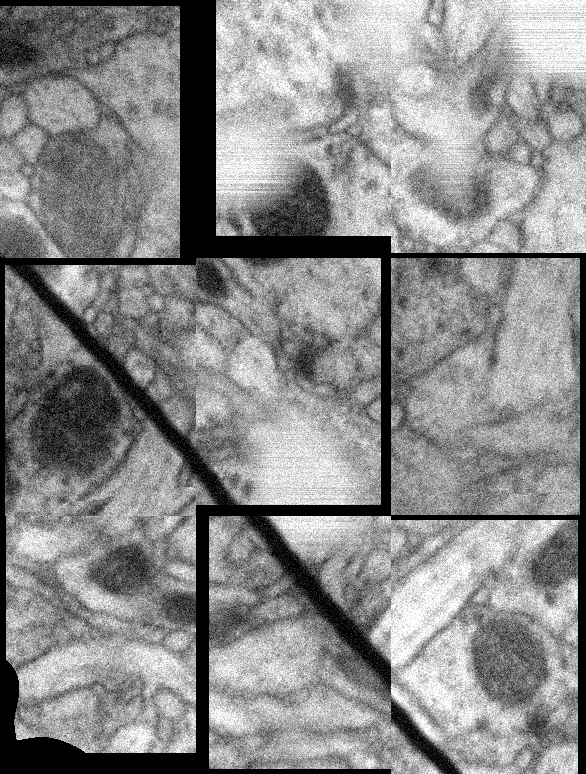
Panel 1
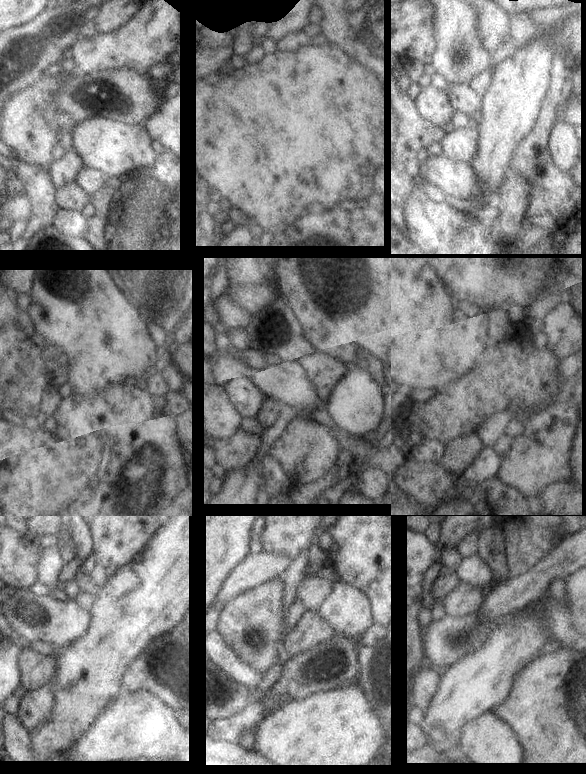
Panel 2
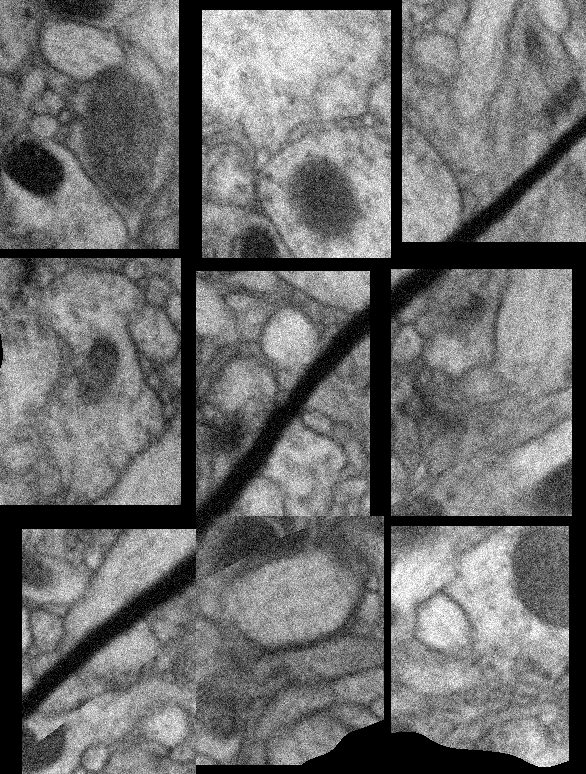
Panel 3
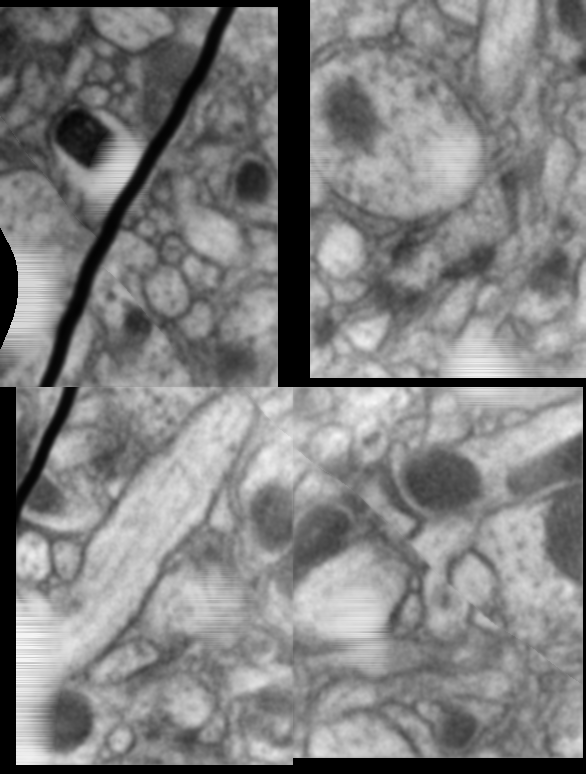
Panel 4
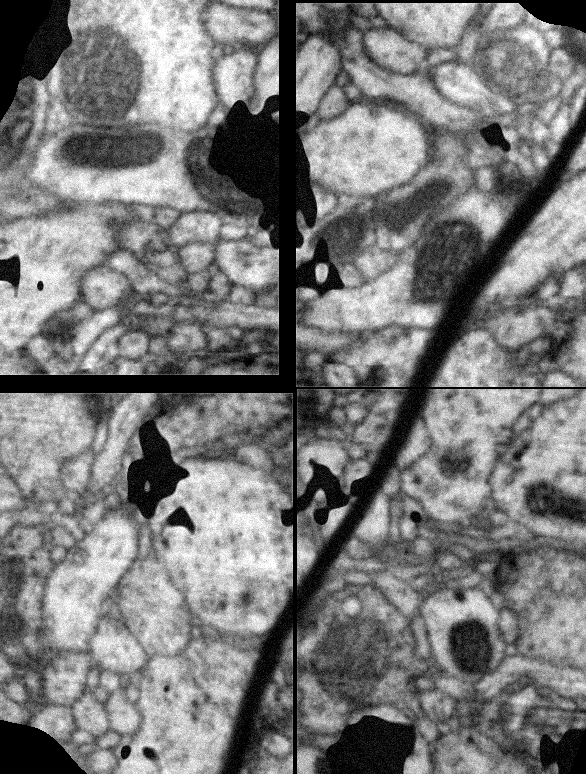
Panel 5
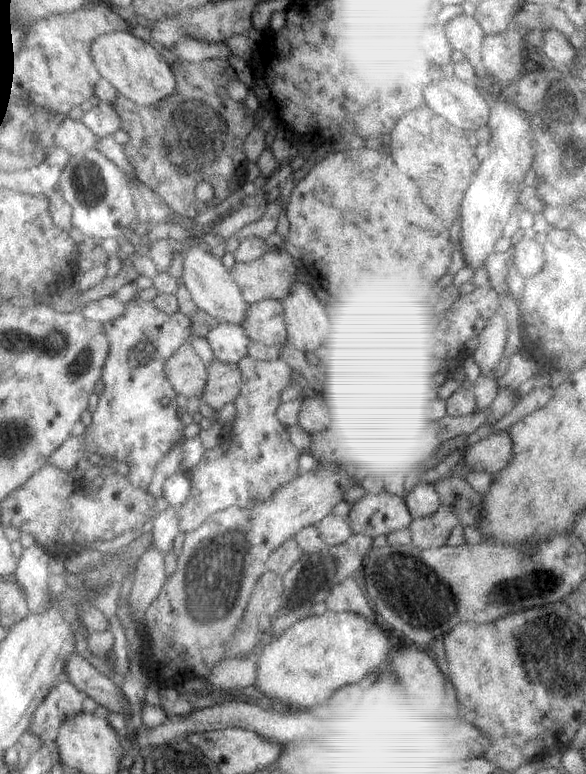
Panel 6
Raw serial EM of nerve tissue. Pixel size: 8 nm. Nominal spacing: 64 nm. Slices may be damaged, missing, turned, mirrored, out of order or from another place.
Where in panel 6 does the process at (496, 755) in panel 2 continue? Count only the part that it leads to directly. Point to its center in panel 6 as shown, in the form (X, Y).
(424, 686)

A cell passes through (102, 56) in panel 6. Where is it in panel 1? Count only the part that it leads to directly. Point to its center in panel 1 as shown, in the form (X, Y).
(57, 103)

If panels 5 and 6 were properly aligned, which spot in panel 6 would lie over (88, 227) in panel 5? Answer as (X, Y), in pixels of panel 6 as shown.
(528, 504)

